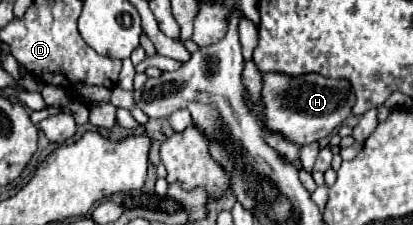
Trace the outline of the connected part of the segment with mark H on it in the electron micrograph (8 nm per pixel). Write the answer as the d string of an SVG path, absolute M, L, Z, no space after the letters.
M263 73L263 103L265 123L271 131L281 133L297 145L307 145L323 139L335 127L339 127L355 103L355 93L349 81L327 79L323 75L299 75L289 77L281 73Z

